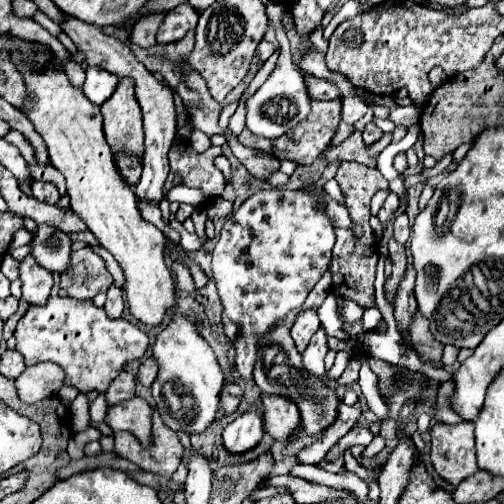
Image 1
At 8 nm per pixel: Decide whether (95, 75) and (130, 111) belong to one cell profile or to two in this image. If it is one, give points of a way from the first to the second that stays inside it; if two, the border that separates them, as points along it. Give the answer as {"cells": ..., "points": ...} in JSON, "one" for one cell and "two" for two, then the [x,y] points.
{"cells":"two","points":[[101,106],[112,96],[121,79]]}

